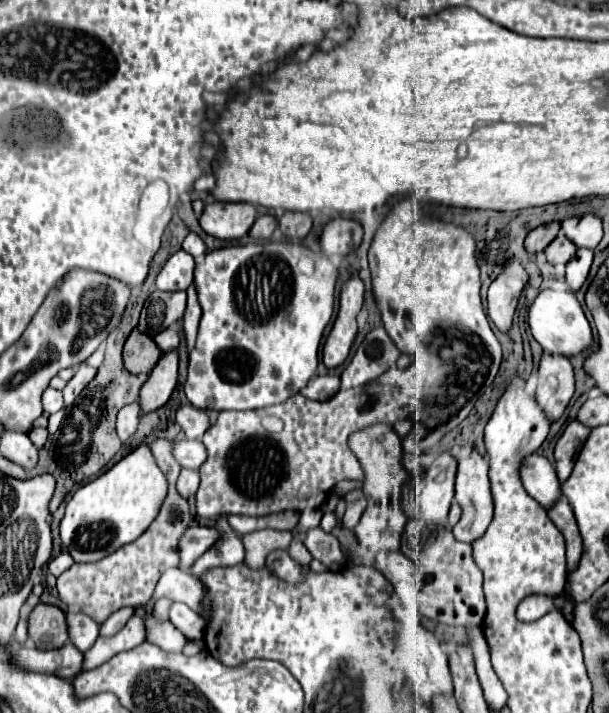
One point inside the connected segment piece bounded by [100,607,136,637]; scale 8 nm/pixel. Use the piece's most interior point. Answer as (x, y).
(116, 621)

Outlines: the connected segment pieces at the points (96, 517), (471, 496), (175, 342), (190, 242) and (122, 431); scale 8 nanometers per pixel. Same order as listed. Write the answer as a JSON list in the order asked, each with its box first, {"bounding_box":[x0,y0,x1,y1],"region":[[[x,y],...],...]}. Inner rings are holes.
[{"bounding_box":[60,445,168,563],"region":[[[140,445],[110,471],[80,487],[66,503],[66,513],[60,521],[60,537],[68,553],[78,563],[92,563],[108,557],[126,543],[136,541],[158,515],[166,497],[168,481],[158,469],[150,447]]]},{"bounding_box":[452,451,494,543],"region":[[[472,451],[468,459],[458,459],[456,501],[462,503],[462,517],[452,527],[452,533],[454,533],[454,537],[458,541],[472,543],[474,539],[478,539],[478,537],[482,537],[486,533],[486,527],[490,525],[490,519],[494,515],[494,503],[492,503],[492,491],[490,491],[490,477],[488,477],[488,463],[476,451]]]},{"bounding_box":[156,327,180,353],"region":[[[168,327],[162,333],[158,333],[156,335],[156,343],[158,343],[158,347],[164,353],[178,349],[178,345],[180,345],[180,331],[178,331],[178,327]]]},{"bounding_box":[182,233,206,257],"region":[[[188,233],[188,237],[184,239],[184,243],[182,243],[182,249],[184,251],[188,251],[192,257],[202,257],[204,253],[206,253],[206,245],[204,245],[204,241],[196,235],[196,233]]]},{"bounding_box":[116,403,140,441],"region":[[[130,403],[130,405],[122,407],[120,413],[118,413],[118,423],[116,423],[118,437],[122,441],[132,437],[136,433],[136,429],[138,429],[138,423],[140,423],[140,405],[138,403]]]}]

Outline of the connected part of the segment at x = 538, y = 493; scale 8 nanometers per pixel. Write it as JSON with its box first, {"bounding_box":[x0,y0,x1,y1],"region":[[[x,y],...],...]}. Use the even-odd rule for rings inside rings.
{"bounding_box":[520,455,562,511],"region":[[[530,455],[522,461],[520,467],[520,477],[524,483],[524,489],[542,505],[542,509],[550,511],[556,501],[560,501],[562,491],[560,491],[560,481],[556,477],[554,467],[550,461],[542,455]],[[550,491],[554,491],[554,501],[550,501]]]}

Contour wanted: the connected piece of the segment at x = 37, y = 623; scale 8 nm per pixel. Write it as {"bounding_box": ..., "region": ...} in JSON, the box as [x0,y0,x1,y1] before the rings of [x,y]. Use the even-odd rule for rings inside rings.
{"bounding_box":[28,603,68,649],"region":[[[38,603],[28,617],[28,635],[38,649],[64,647],[68,641],[66,615],[54,605]],[[52,621],[58,621],[58,629],[50,625]]]}

